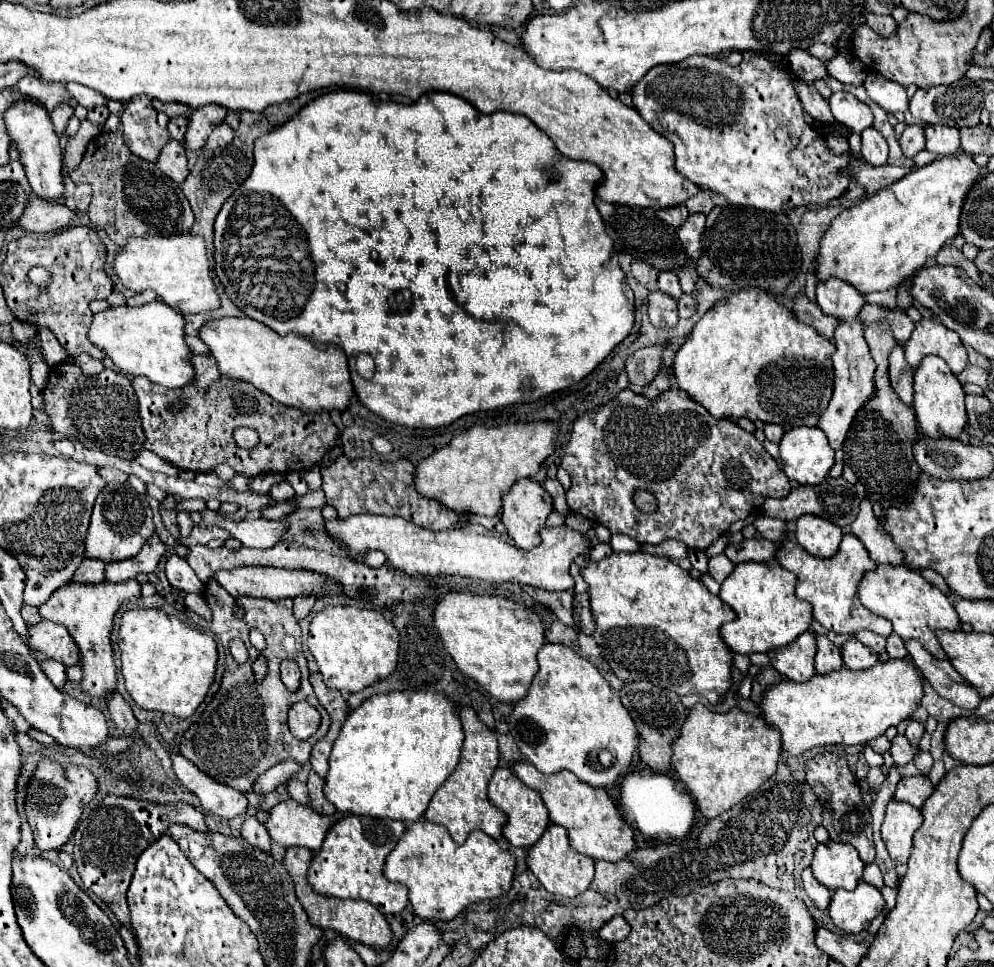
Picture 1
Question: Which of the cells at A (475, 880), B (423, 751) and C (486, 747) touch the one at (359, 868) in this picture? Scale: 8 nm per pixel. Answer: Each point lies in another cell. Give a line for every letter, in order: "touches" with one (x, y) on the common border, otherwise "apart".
A: touches (385, 862)
B: touches (376, 816)
C: apart

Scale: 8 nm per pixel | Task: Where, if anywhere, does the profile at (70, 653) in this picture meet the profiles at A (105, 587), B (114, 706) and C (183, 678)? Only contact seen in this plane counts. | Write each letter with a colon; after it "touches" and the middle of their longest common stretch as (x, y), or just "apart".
A: touches (69, 633)
B: apart
C: apart

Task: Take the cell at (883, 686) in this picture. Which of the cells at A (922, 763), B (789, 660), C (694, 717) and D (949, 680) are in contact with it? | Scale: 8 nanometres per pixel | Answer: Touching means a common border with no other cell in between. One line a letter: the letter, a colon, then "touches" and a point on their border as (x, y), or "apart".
A: apart
B: touches (800, 681)
C: touches (776, 726)
D: touches (919, 669)

